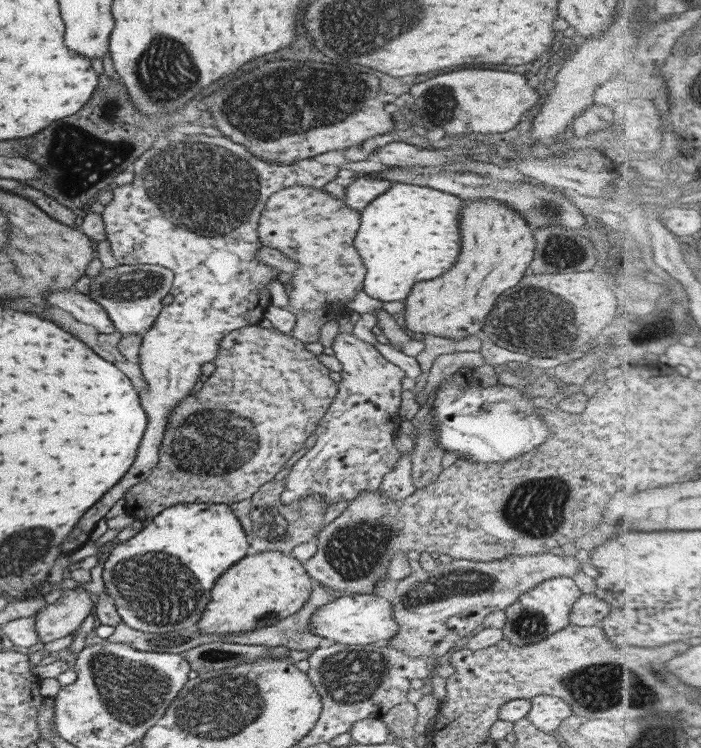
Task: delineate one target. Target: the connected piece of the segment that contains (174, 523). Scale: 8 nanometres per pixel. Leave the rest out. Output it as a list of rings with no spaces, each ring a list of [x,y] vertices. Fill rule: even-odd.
[[[193,501],[192,503],[175,503],[170,507],[160,510],[152,519],[148,520],[134,536],[121,541],[120,543],[113,545],[108,553],[107,559],[102,564],[101,578],[103,581],[104,592],[113,601],[116,614],[119,615],[120,622],[129,626],[132,630],[139,632],[147,632],[153,634],[160,634],[163,632],[175,632],[177,630],[185,630],[194,628],[197,624],[197,620],[201,618],[203,610],[205,610],[206,604],[209,602],[209,588],[213,586],[213,582],[217,580],[217,576],[227,570],[231,564],[241,560],[247,555],[248,541],[240,522],[235,518],[232,510],[221,503],[198,503]]]

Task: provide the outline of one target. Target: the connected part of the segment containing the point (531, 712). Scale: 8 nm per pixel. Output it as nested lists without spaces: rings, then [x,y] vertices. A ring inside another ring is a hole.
[[[531,698],[525,718],[539,730],[554,732],[561,721],[567,721],[569,705],[560,698]]]

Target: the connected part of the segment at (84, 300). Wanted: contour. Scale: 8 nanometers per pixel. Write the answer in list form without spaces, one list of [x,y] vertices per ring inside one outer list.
[[[59,289],[53,294],[47,294],[45,300],[49,304],[61,308],[63,312],[71,314],[77,322],[87,324],[87,326],[95,328],[101,334],[111,334],[115,330],[108,314],[101,308],[101,305],[78,291],[67,292],[65,290],[63,292],[63,290]]]

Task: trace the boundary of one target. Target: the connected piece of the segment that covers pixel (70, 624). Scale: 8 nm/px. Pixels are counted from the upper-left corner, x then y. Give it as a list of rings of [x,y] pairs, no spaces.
[[[65,584],[57,600],[35,616],[35,632],[39,647],[45,643],[71,635],[83,619],[93,611],[92,594],[80,584]]]

